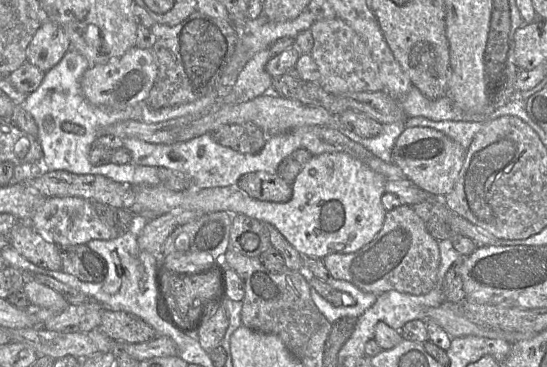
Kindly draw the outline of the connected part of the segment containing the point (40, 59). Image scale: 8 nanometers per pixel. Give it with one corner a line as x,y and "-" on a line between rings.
56,23
40,25
27,48
27,61
44,73
53,68
70,49
70,40

